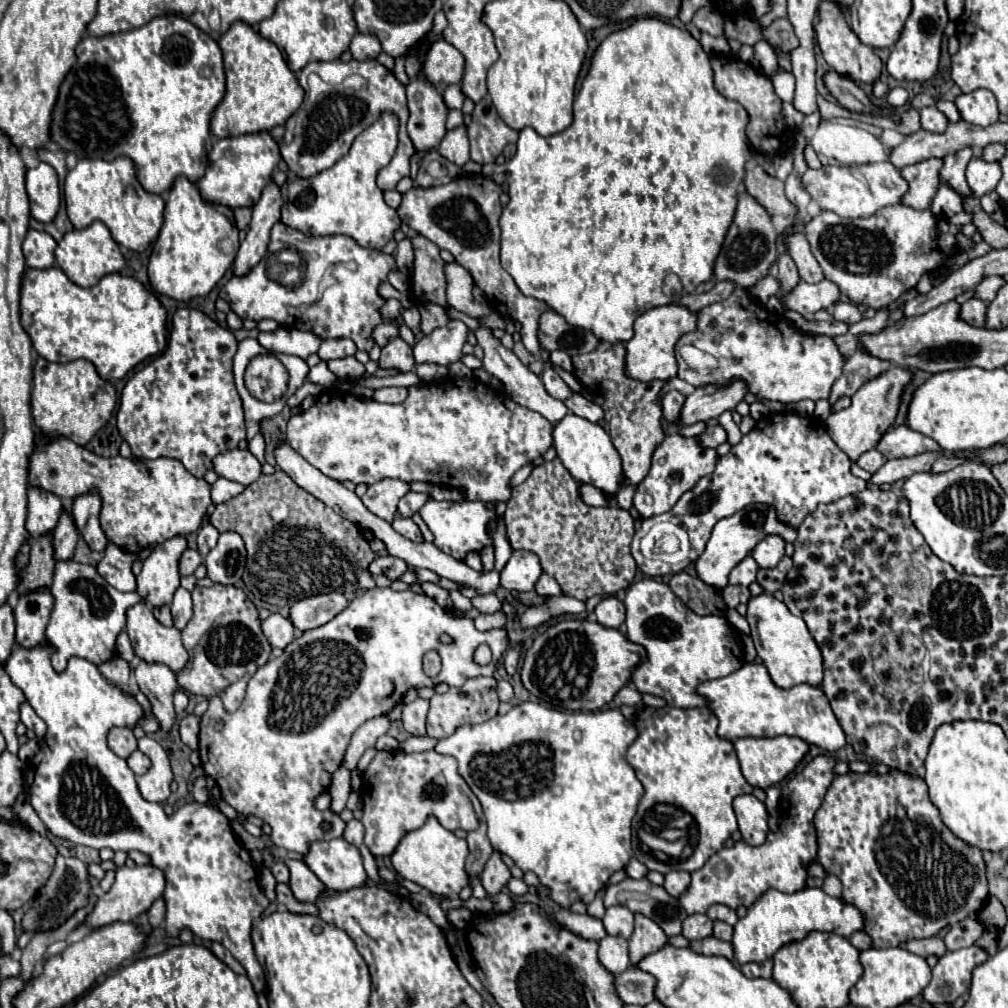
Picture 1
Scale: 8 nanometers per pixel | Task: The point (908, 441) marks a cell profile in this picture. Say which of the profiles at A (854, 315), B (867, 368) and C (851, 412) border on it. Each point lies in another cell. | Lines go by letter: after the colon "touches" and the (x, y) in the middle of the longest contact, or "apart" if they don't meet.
A: apart
B: apart
C: touches (882, 434)

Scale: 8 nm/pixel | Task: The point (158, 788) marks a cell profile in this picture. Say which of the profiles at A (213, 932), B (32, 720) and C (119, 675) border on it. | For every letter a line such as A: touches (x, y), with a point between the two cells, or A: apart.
A: touches (142, 795)
B: apart
C: apart

